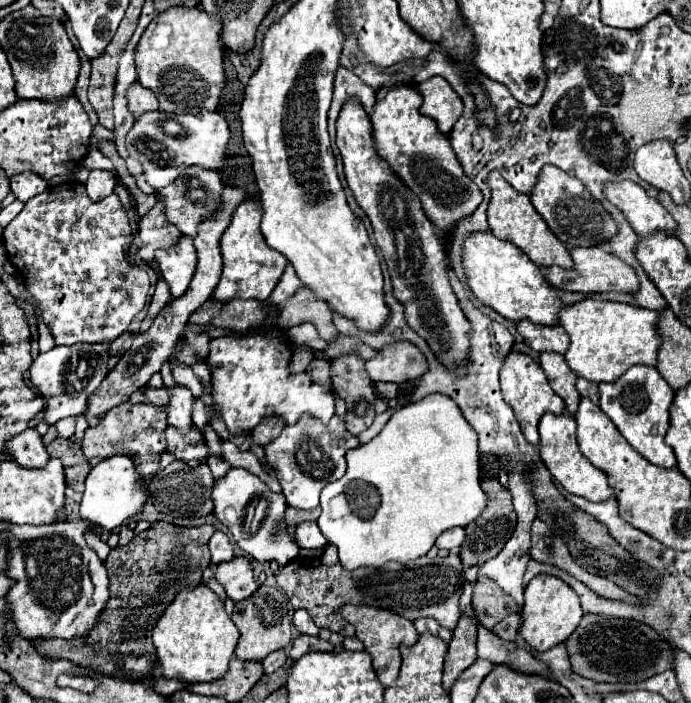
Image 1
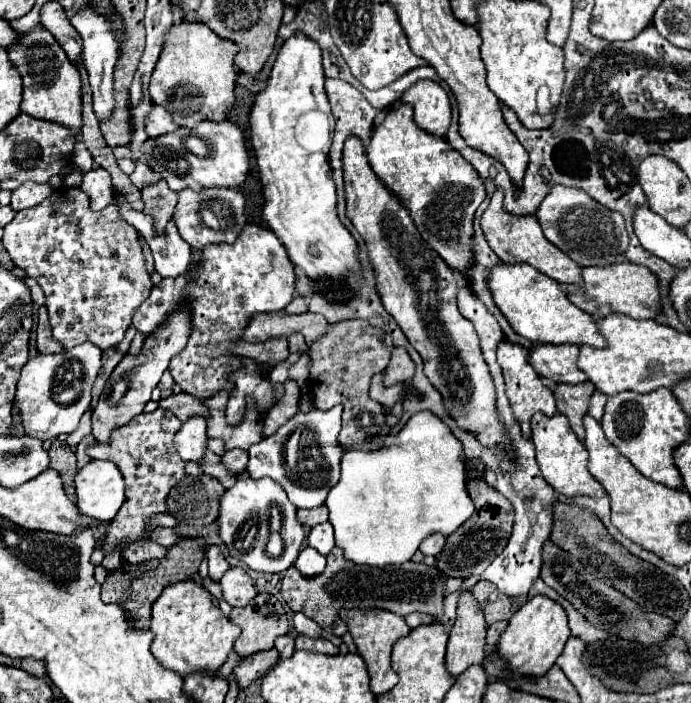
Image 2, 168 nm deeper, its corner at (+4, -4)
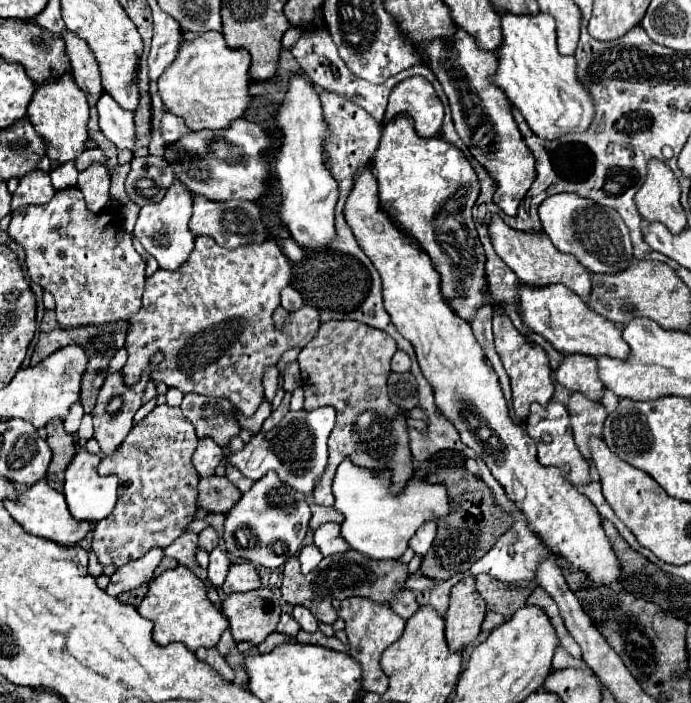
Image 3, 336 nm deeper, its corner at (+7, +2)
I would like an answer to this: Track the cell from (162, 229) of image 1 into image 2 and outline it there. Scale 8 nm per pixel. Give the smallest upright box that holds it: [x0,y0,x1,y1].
[141,179,177,233]

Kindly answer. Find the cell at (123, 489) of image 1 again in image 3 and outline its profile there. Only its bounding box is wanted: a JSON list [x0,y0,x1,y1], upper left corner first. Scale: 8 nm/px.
[64,449,118,521]

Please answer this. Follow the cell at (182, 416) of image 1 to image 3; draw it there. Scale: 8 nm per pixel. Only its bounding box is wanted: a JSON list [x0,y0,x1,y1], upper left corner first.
[192,441,224,477]

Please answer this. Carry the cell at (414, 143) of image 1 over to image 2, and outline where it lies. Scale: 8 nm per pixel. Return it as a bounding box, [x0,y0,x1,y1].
[365,103,485,271]

